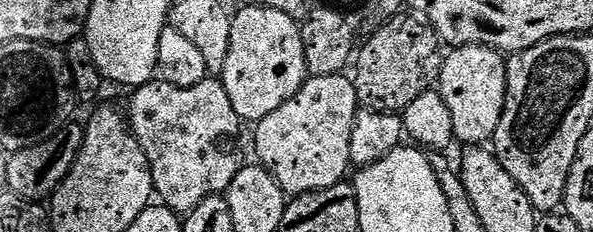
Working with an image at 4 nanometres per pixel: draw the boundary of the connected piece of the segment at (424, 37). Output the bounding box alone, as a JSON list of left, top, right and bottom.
[355,18,443,113]

